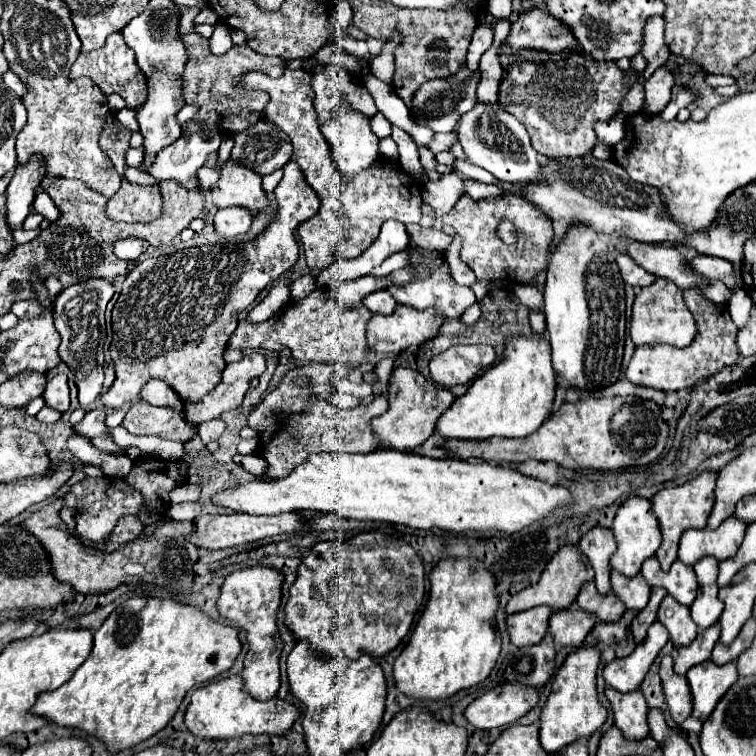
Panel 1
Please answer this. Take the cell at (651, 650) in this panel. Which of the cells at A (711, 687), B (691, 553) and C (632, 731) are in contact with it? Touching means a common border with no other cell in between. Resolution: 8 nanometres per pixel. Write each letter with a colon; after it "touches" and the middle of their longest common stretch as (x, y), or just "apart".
A: apart
B: apart
C: touches (621, 692)

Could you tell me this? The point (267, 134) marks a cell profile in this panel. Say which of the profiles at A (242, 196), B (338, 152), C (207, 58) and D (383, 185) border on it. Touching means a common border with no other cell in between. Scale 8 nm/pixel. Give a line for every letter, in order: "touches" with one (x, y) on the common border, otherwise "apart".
A: touches (246, 167)
B: apart
C: touches (248, 127)
D: touches (283, 132)

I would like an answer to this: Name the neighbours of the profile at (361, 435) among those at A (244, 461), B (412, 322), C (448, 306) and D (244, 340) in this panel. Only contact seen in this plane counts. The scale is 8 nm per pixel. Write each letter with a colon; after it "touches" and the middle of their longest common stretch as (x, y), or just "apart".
A: touches (266, 463)
B: apart
C: apart
D: touches (302, 363)

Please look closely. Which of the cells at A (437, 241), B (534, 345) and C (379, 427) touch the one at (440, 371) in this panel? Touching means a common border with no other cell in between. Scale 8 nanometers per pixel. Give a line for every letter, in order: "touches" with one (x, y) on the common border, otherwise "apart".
A: apart
B: touches (484, 372)
C: touches (440, 384)

